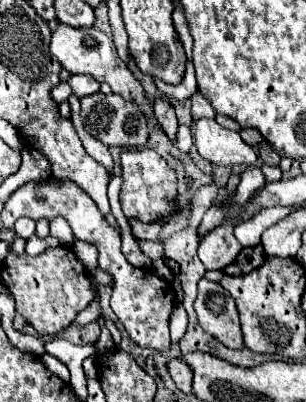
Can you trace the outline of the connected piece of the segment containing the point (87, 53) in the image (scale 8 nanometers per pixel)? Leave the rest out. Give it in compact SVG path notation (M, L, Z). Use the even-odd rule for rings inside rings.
M58 25L56 31L52 33L50 51L62 63L62 67L68 69L70 73L86 73L86 75L92 75L98 83L108 83L114 93L122 95L128 101L134 101L140 107L140 111L146 115L146 119L154 119L154 109L152 109L150 99L146 97L146 91L142 89L140 81L132 75L132 71L126 67L126 63L118 57L114 41L106 33L94 27L72 29L66 25Z

